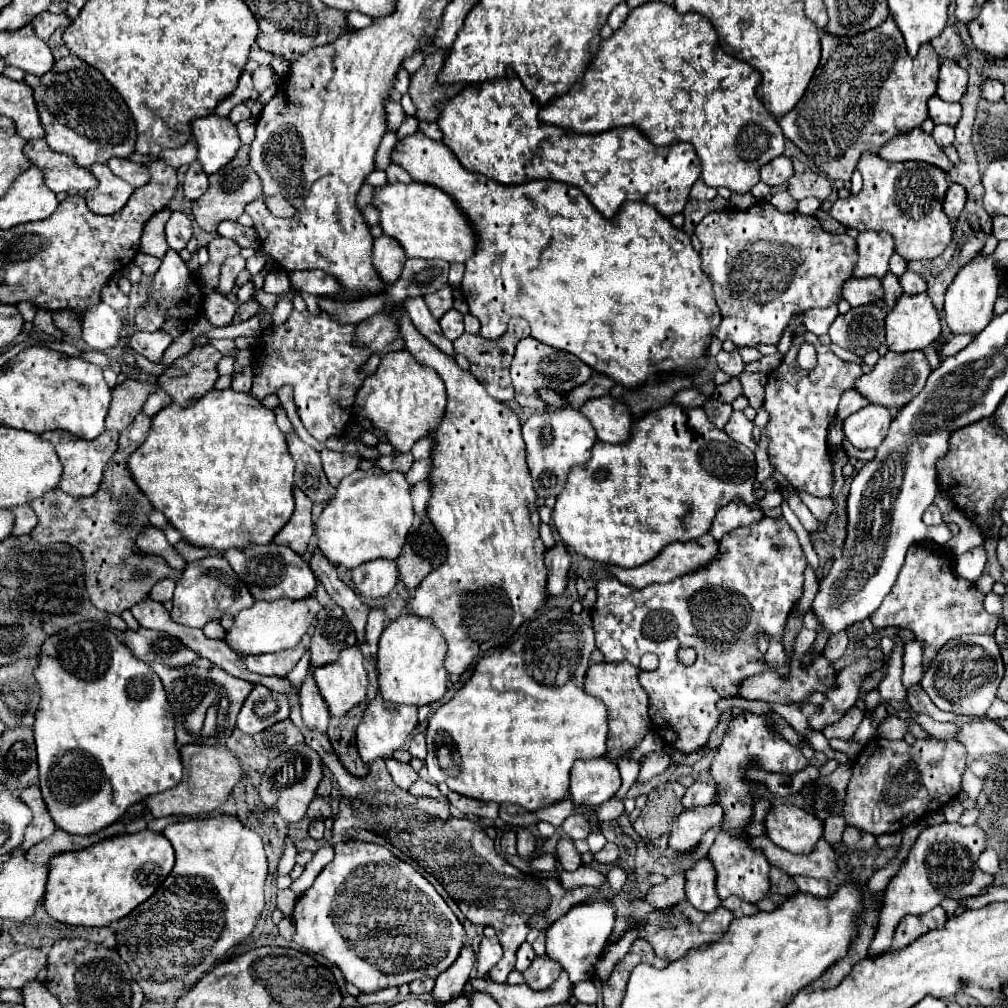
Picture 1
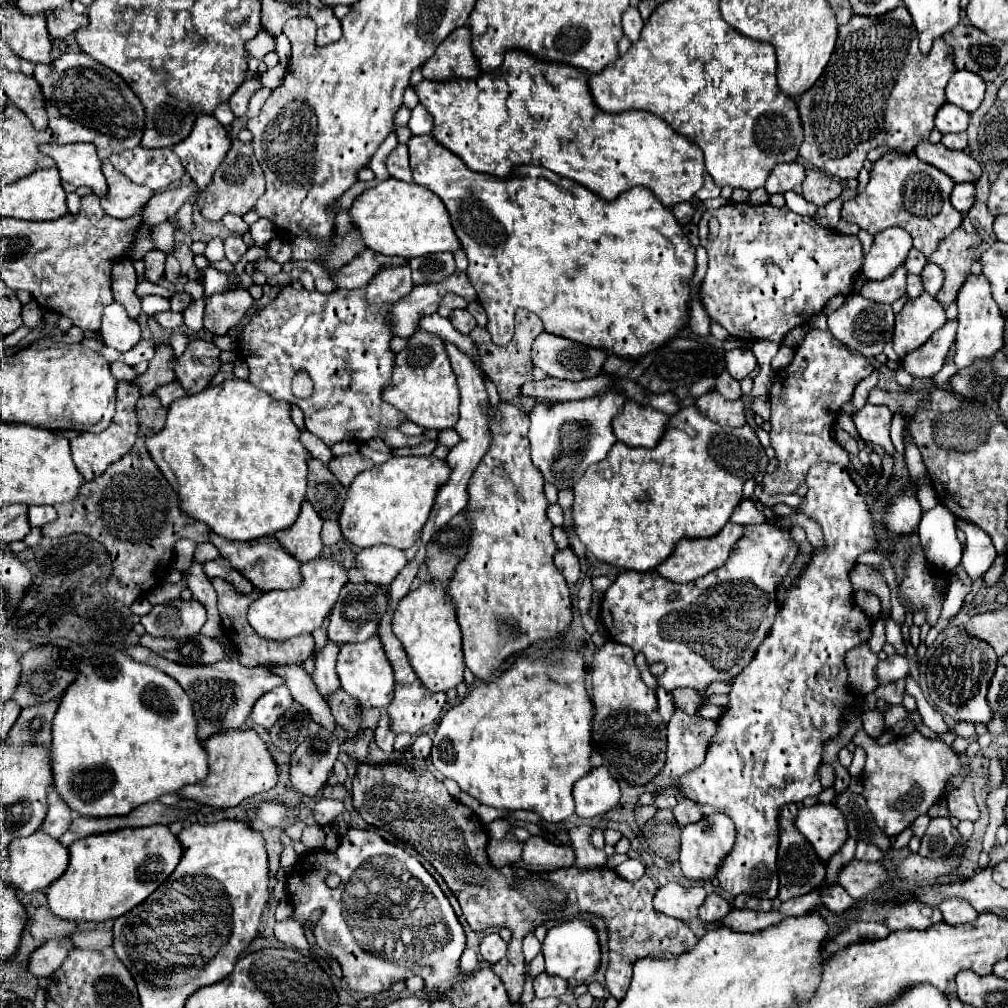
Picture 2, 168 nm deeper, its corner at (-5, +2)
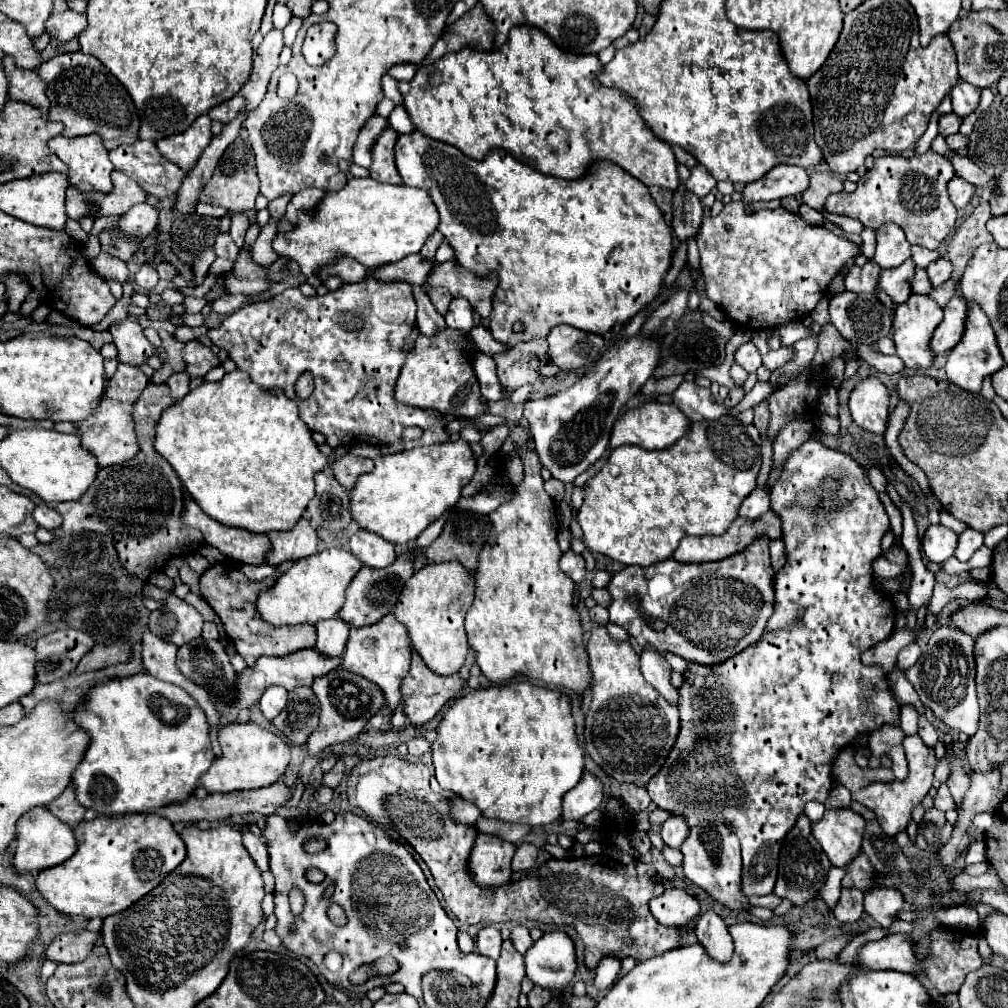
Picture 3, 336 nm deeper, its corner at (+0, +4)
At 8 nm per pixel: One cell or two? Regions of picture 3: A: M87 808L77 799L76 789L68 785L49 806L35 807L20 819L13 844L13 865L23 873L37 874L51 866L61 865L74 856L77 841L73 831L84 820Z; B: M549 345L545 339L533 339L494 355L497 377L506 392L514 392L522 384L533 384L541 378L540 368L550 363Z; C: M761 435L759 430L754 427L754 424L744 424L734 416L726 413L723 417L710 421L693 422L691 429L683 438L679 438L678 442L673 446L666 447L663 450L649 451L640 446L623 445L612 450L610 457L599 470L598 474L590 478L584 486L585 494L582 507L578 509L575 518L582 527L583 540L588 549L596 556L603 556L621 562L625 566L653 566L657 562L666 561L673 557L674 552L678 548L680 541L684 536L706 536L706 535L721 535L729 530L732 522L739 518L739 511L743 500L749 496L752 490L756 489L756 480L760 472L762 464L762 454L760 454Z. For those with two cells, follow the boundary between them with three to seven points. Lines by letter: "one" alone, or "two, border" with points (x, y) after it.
A: two, border (47, 806), (54, 814), (72, 827)
B: one
C: one

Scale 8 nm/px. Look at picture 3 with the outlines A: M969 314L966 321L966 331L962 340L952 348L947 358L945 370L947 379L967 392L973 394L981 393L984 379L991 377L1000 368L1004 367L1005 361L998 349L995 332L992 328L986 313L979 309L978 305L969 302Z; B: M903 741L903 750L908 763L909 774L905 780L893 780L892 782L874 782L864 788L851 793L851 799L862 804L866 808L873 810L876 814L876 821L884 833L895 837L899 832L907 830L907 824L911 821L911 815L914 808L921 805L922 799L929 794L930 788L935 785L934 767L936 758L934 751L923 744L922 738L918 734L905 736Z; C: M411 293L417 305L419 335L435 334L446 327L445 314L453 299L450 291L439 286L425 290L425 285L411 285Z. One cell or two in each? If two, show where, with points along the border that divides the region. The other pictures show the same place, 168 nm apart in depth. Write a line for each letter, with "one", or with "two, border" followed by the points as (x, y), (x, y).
A: one
B: one
C: two, border (427, 291), (433, 307), (443, 316)

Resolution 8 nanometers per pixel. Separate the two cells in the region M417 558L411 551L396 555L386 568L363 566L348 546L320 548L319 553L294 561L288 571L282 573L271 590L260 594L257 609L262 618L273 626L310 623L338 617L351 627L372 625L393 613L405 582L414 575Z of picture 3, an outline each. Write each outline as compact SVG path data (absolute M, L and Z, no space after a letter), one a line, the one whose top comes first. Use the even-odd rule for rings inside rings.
M348 546L320 548L319 553L293 563L288 571L282 573L272 589L260 594L257 600L260 615L273 626L303 623L316 625L319 620L337 617L344 607L346 590L363 567Z
M411 551L405 554L396 555L394 562L386 568L369 568L363 566L353 582L350 583L349 589L346 590L346 600L344 607L340 609L337 617L351 625L351 627L359 628L361 626L372 625L381 621L387 614L393 613L398 602L398 597L402 593L405 582L414 575L417 564L414 566L412 562L417 562L417 558Z

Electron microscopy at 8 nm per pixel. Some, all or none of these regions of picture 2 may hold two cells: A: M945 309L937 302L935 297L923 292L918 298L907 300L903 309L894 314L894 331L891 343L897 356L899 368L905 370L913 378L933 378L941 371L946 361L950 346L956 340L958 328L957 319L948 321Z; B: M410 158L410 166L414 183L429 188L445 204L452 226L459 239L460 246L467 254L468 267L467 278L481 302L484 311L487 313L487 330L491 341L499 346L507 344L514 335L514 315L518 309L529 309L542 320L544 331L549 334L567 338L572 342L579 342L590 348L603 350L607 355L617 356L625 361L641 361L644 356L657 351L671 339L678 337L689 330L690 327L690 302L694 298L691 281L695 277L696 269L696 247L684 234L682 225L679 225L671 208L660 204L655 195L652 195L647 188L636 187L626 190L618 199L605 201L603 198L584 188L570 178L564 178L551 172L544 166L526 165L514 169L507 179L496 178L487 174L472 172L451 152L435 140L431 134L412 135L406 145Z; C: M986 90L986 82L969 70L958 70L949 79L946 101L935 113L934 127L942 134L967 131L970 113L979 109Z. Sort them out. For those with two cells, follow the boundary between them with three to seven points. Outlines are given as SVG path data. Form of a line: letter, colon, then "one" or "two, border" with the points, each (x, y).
A: two, border (947, 320), (940, 330), (937, 330), (922, 344), (908, 351), (899, 359)
B: one
C: two, border (946, 101), (962, 107), (969, 113)

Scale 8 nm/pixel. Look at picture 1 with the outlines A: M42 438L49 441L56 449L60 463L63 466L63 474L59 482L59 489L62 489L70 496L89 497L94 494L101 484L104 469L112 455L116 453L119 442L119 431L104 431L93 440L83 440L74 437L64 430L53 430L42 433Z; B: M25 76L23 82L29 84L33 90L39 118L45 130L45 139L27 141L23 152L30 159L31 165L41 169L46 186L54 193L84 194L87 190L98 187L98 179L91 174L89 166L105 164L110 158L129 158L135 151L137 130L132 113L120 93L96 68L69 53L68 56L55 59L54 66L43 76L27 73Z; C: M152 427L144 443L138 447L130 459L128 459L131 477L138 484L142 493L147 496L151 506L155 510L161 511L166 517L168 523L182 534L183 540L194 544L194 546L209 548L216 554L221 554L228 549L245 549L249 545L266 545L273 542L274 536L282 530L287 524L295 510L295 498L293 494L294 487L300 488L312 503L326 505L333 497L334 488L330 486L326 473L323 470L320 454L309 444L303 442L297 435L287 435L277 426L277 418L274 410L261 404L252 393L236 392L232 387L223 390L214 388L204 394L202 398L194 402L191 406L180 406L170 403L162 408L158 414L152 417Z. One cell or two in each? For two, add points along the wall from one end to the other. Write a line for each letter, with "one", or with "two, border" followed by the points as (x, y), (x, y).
A: one
B: two, border (45, 139), (44, 141), (47, 145), (55, 152), (69, 154), (80, 165), (88, 168)
C: two, border (287, 435), (287, 450), (294, 463), (293, 477), (295, 486)

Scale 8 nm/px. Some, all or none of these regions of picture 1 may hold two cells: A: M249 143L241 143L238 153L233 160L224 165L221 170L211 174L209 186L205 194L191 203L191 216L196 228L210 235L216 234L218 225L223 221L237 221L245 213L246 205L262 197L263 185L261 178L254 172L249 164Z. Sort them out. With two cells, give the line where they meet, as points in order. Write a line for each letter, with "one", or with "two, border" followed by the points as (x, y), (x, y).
A: one

